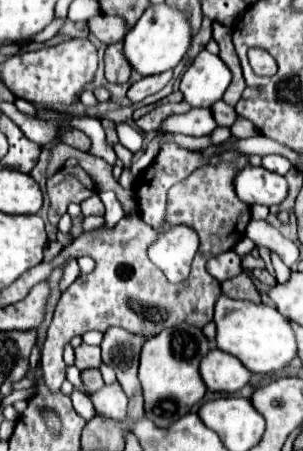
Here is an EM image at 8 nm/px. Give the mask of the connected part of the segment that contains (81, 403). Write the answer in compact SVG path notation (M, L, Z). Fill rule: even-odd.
M74 388L74 392L72 392L72 404L74 404L74 410L84 418L84 420L92 420L94 418L94 406L92 406L92 402L82 394L82 392L78 392L76 388Z

